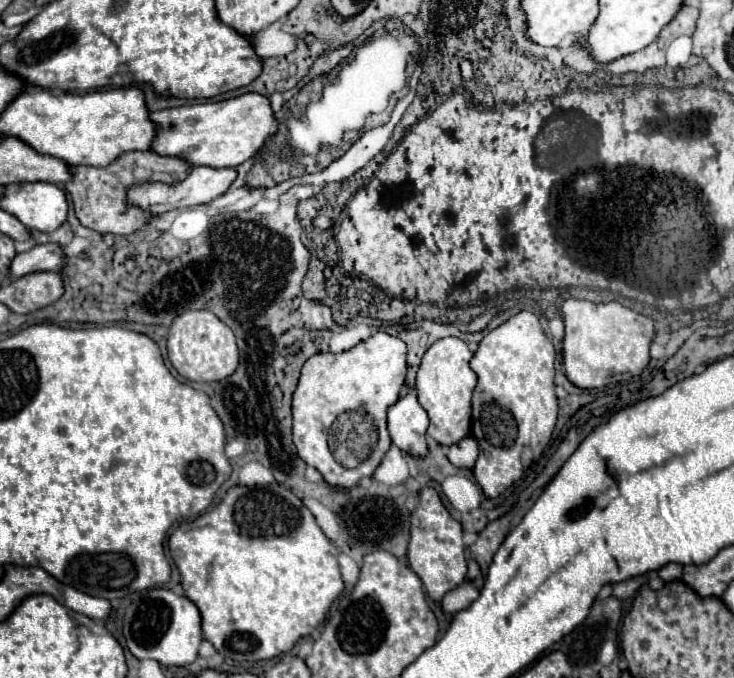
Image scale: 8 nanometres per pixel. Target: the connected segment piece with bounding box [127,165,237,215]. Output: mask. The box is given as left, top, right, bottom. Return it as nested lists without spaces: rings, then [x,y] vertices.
[[[195,167],[191,169],[189,177],[185,181],[181,181],[181,185],[163,185],[163,183],[145,183],[145,185],[137,185],[137,187],[131,187],[129,189],[129,195],[127,195],[127,201],[131,205],[139,205],[155,215],[161,215],[161,213],[167,213],[171,209],[177,209],[177,207],[193,207],[193,205],[203,205],[203,203],[209,203],[217,197],[221,197],[229,187],[231,183],[237,179],[237,171],[233,167],[223,167],[223,169],[215,169],[215,167]]]

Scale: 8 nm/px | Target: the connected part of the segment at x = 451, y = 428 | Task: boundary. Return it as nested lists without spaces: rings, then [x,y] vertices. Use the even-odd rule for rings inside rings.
[[[443,337],[435,341],[417,371],[415,391],[419,395],[421,407],[429,413],[429,429],[427,435],[433,437],[439,445],[453,445],[461,437],[469,435],[471,425],[471,393],[477,383],[477,375],[469,369],[469,359],[473,353],[467,343],[457,337]]]

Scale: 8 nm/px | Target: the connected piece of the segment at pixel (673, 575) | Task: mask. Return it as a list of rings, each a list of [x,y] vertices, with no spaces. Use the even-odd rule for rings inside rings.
[[[669,563],[669,565],[665,565],[665,567],[659,571],[659,577],[661,577],[663,581],[677,581],[677,579],[681,579],[681,573],[683,573],[683,567],[681,567],[681,565]]]

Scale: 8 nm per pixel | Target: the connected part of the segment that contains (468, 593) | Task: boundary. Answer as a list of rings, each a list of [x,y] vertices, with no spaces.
[[[463,581],[461,585],[453,587],[445,597],[443,597],[443,609],[447,613],[457,613],[465,607],[469,607],[475,599],[479,597],[479,589],[475,587],[473,581]]]

